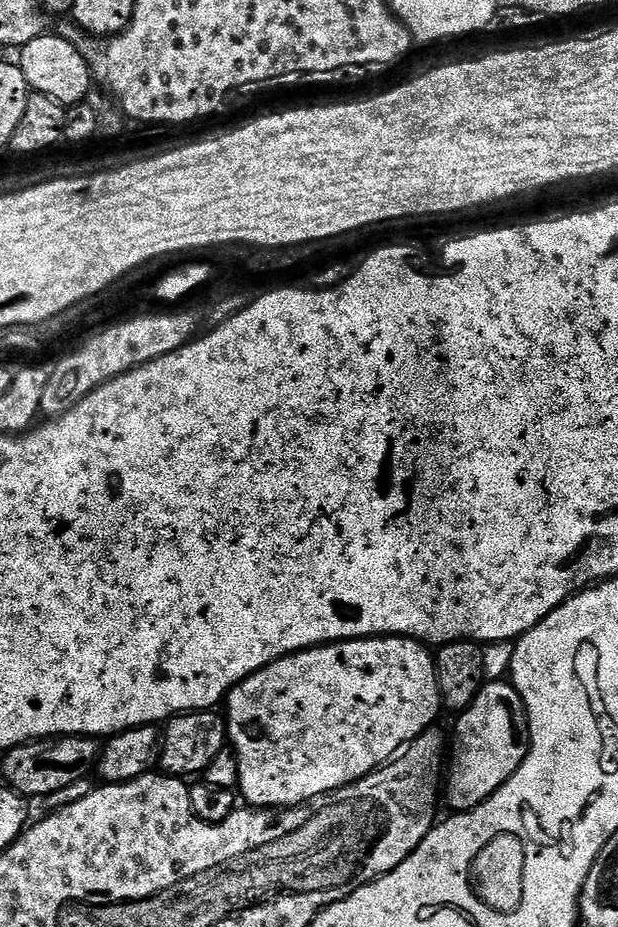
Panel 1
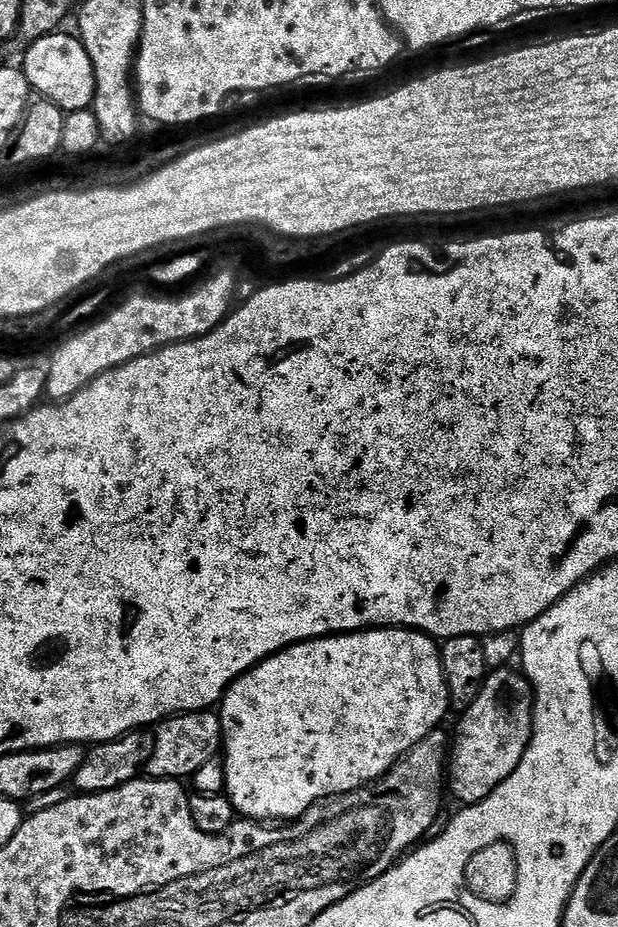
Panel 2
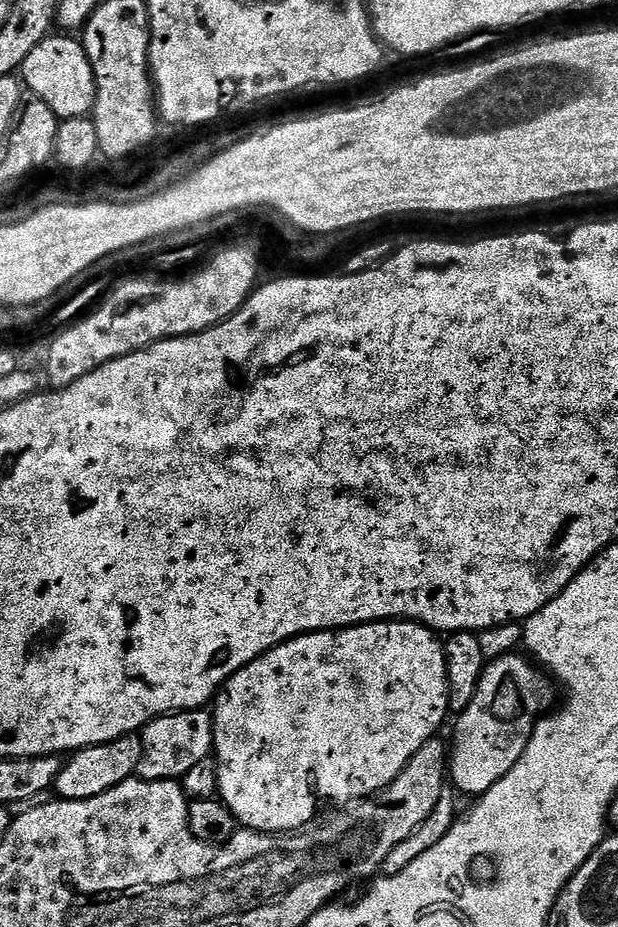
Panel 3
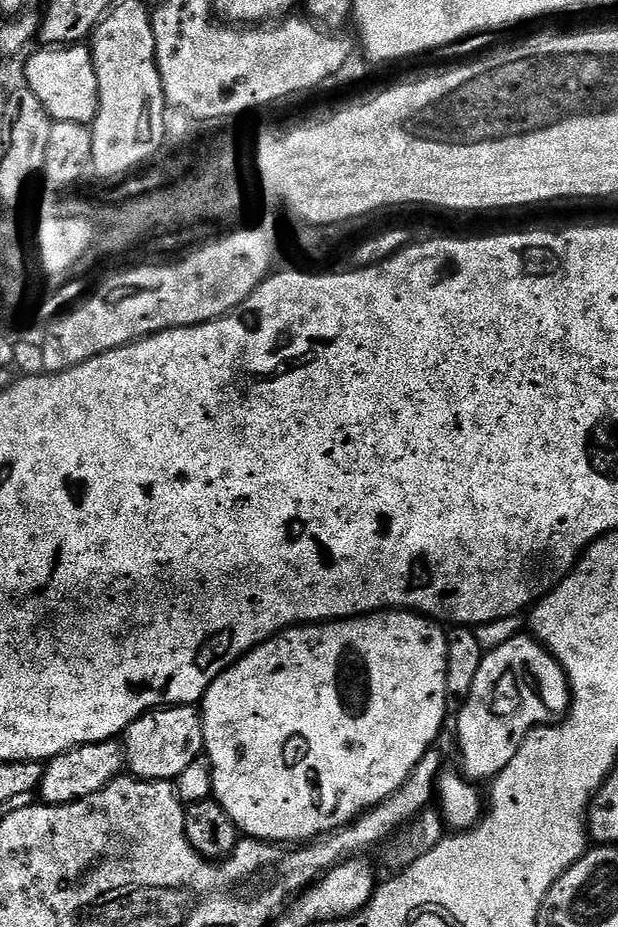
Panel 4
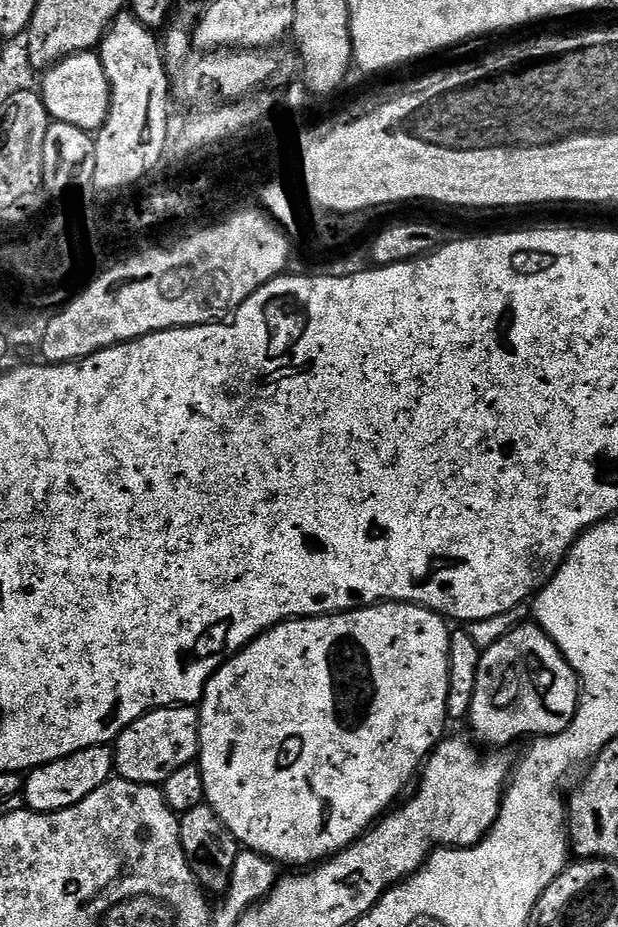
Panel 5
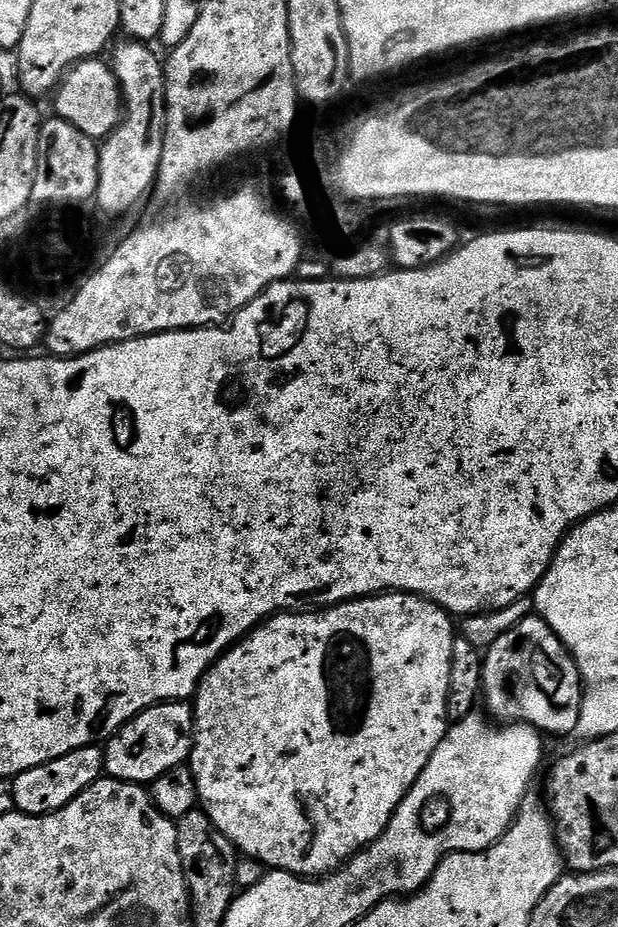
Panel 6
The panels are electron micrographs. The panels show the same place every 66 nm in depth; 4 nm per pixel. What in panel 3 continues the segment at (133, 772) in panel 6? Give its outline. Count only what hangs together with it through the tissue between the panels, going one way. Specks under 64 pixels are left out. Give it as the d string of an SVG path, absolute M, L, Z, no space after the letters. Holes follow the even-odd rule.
M189 710L157 716L139 733L142 760L139 775L145 780L176 780L183 778L202 758L212 756L212 718L207 711Z

